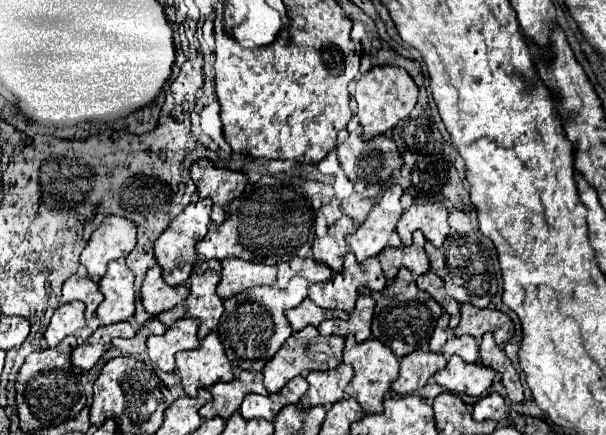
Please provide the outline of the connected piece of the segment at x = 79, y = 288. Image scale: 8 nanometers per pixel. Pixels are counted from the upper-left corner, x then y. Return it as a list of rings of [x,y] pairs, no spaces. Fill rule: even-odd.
[[[78,275],[68,277],[62,287],[60,303],[68,303],[68,301],[76,301],[76,299],[86,305],[86,319],[90,319],[96,313],[98,303],[102,301],[98,283],[94,283],[90,277],[78,277]]]

